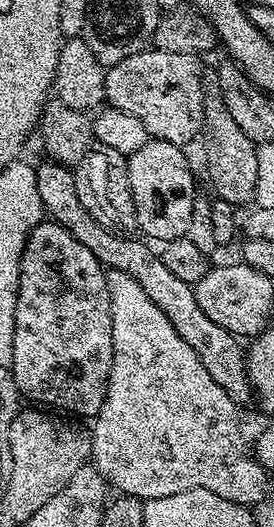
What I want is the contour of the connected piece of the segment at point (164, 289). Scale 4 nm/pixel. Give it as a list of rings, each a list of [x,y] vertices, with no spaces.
[[[46,159],[44,163],[36,165],[35,182],[39,185],[39,198],[43,202],[48,219],[66,228],[71,238],[83,242],[83,246],[87,246],[87,250],[91,250],[91,254],[95,254],[95,258],[100,264],[104,264],[106,269],[131,274],[131,278],[135,278],[135,282],[139,282],[139,286],[147,290],[147,296],[151,298],[151,302],[155,302],[163,310],[163,314],[167,314],[167,318],[175,326],[179,336],[195,350],[207,374],[211,374],[211,378],[215,378],[215,382],[223,386],[225,393],[239,406],[245,406],[248,400],[252,401],[253,386],[249,382],[249,362],[242,341],[232,332],[223,330],[219,322],[211,322],[211,318],[203,314],[199,302],[195,302],[193,285],[183,282],[183,278],[175,278],[175,274],[171,274],[171,270],[163,266],[160,255],[156,251],[152,252],[148,248],[150,245],[144,239],[133,240],[137,238],[107,230],[99,226],[99,222],[91,218],[91,214],[87,214],[87,206],[79,202],[73,168],[70,165],[58,164],[51,159]]]

